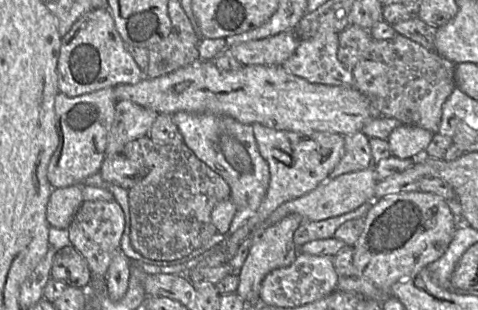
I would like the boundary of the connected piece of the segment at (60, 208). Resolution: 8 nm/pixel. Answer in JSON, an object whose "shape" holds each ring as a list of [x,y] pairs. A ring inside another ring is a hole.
{"shape":[[[74,185],[54,189],[47,205],[46,219],[50,228],[67,229],[83,199],[83,187]]]}

